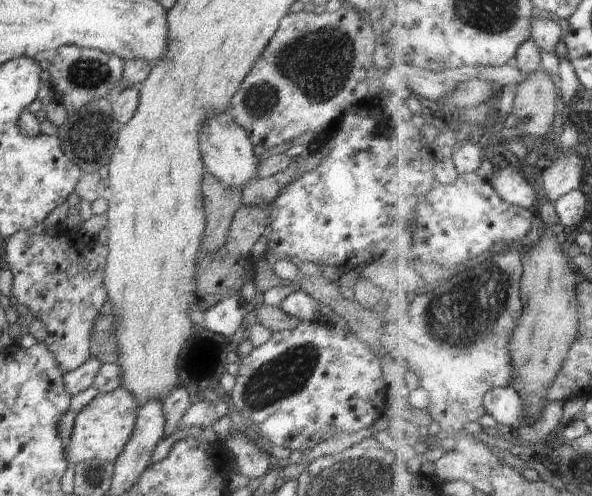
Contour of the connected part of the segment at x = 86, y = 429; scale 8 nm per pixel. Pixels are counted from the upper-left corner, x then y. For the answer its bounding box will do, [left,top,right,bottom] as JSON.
[66,387,136,465]

